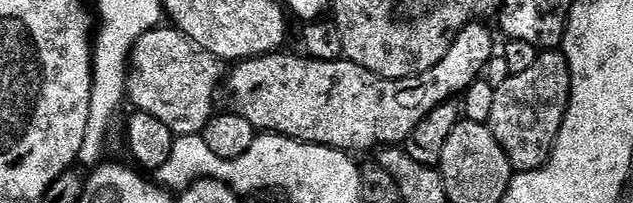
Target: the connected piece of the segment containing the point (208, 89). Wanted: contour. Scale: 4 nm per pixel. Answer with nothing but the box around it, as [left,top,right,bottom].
[123,27,223,137]

